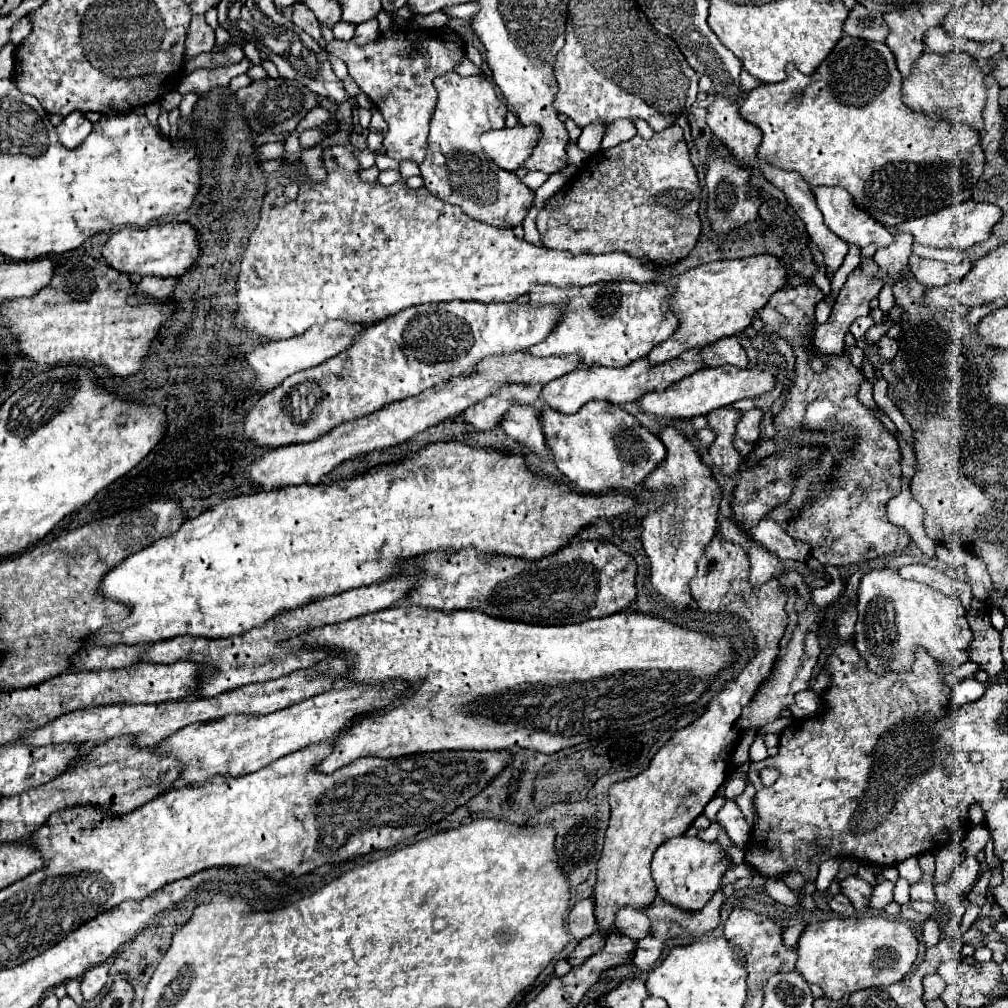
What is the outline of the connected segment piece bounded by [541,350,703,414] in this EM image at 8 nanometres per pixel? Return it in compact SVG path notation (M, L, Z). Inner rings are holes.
M689 350L675 360L663 362L661 366L649 366L649 362L645 362L645 358L631 362L629 366L623 366L623 368L593 366L593 370L575 370L557 380L547 382L541 390L541 396L543 396L543 402L547 406L551 406L553 410L563 412L563 414L575 414L589 400L605 400L615 406L625 404L625 402L635 402L637 398L641 398L641 394L665 390L671 384L675 384L677 380L681 380L701 368L703 368L703 362L699 358L699 350Z

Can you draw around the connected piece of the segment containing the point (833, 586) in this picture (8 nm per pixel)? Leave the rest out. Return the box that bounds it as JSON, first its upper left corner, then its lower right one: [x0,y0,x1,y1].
[811,565,844,612]

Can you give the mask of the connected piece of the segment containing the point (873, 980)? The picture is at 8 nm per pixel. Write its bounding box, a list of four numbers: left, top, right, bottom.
[797,916,917,1000]

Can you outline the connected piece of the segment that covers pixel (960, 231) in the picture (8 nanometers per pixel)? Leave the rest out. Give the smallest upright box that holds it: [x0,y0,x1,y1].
[897,200,1001,248]

